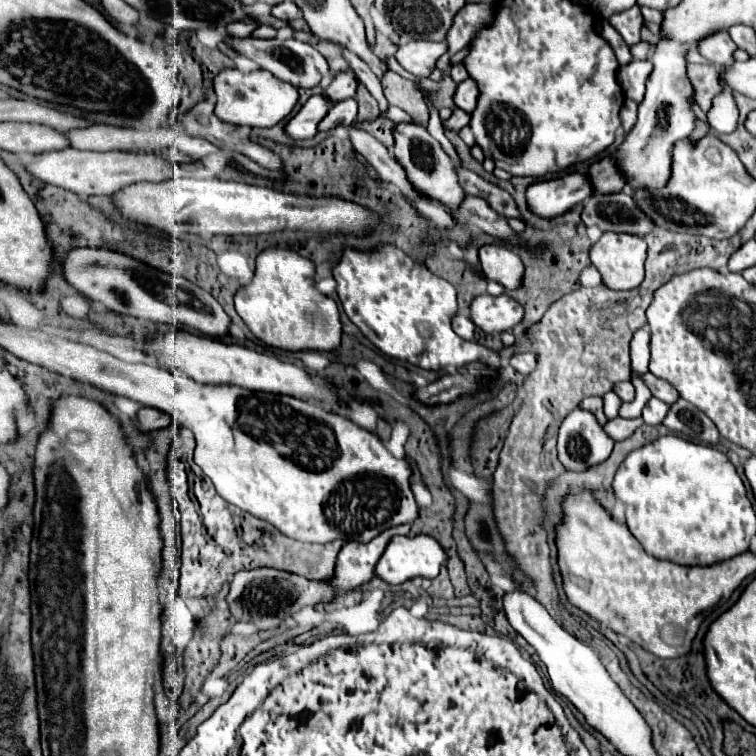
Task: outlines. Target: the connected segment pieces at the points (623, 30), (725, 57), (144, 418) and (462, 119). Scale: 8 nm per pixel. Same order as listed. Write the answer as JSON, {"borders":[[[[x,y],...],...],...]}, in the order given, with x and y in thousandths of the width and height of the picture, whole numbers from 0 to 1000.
{"borders":[[[[836,8],[825,16],[817,16],[807,24],[807,32],[820,42],[820,48],[825,50],[825,56],[831,61],[836,58],[844,58],[847,56],[847,37],[852,32],[852,24],[849,24],[849,16],[844,8]]],[[[950,40],[947,45],[939,45],[937,50],[929,50],[921,58],[923,69],[937,77],[950,90],[966,90],[968,87],[968,69],[974,66],[974,58],[968,56],[966,45],[960,40]]],[[[188,540],[183,545],[183,550],[185,550],[188,571],[204,571],[212,566],[222,566],[230,558],[228,553],[222,553],[222,548],[217,548],[214,542],[206,542],[206,540]]],[[[603,143],[603,146],[598,148],[598,153],[595,153],[595,159],[587,161],[587,167],[590,167],[590,169],[598,169],[598,172],[608,172],[608,169],[614,169],[619,161],[622,161],[622,151],[614,148],[614,146],[608,146],[608,143]]]]}

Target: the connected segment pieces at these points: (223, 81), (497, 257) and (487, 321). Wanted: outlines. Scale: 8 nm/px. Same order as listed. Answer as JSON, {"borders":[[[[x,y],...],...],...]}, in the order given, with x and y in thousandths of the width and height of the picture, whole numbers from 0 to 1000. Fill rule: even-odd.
{"borders":[[[[294,93],[283,103],[283,119],[288,122],[286,132],[286,153],[296,161],[317,164],[317,167],[365,167],[368,161],[378,159],[386,148],[386,143],[394,135],[394,116],[376,108],[365,106],[365,101],[349,95],[349,93],[336,93],[331,98],[320,98],[317,93]]],[[[651,320],[638,325],[632,336],[643,370],[653,370],[664,376],[669,384],[690,381],[693,347],[685,333],[680,333],[672,325],[661,325],[659,320]]],[[[638,389],[622,402],[622,423],[643,442],[661,442],[677,437],[693,418],[693,407],[675,392],[659,394]]]]}

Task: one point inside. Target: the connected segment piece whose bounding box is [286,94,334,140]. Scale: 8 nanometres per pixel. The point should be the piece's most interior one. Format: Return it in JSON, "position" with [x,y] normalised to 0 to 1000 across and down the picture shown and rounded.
{"position":[402,165]}

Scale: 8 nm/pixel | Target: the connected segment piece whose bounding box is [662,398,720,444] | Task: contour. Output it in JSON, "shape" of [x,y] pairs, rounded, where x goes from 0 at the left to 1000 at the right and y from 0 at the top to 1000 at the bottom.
{"shape":[[[902,526],[886,534],[884,550],[876,558],[881,566],[905,574],[907,579],[918,585],[931,585],[931,587],[944,587],[950,585],[950,569],[944,558],[921,537],[913,532],[905,532]]]}

